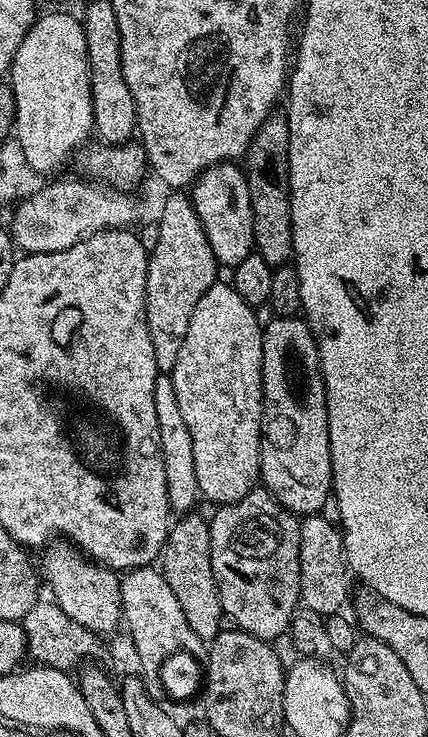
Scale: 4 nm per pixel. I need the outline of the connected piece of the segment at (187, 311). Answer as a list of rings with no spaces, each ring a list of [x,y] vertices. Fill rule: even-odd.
[[[180,190],[168,195],[172,196],[165,198],[158,214],[158,242],[148,254],[144,311],[150,343],[154,345],[156,371],[160,374],[170,374],[174,370],[178,350],[182,350],[182,338],[186,338],[186,329],[190,326],[190,314],[194,314],[198,298],[202,298],[218,280],[214,250],[210,250],[210,242],[191,199]]]

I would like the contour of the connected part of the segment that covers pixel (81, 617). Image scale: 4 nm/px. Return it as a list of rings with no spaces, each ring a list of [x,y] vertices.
[[[57,538],[43,549],[44,568],[42,564],[42,580],[52,591],[51,599],[62,610],[66,610],[69,618],[74,618],[80,626],[86,626],[88,630],[96,633],[101,638],[107,638],[112,631],[122,624],[122,594],[120,593],[120,576],[111,568],[105,568],[96,563],[95,560],[84,555],[71,540]]]

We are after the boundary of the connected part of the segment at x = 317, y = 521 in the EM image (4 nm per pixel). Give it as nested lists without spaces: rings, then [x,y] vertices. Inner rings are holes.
[[[321,514],[303,517],[300,520],[300,604],[325,618],[339,613],[350,600],[348,576],[343,532]]]

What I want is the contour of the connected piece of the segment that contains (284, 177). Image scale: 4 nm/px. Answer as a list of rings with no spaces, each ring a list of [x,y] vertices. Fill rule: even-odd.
[[[273,110],[264,119],[262,126],[252,136],[248,149],[242,157],[244,177],[250,190],[250,206],[254,218],[254,250],[271,268],[278,268],[292,260],[292,223],[290,222],[290,198],[288,197],[288,147],[290,146],[290,130],[288,118],[283,111]]]

